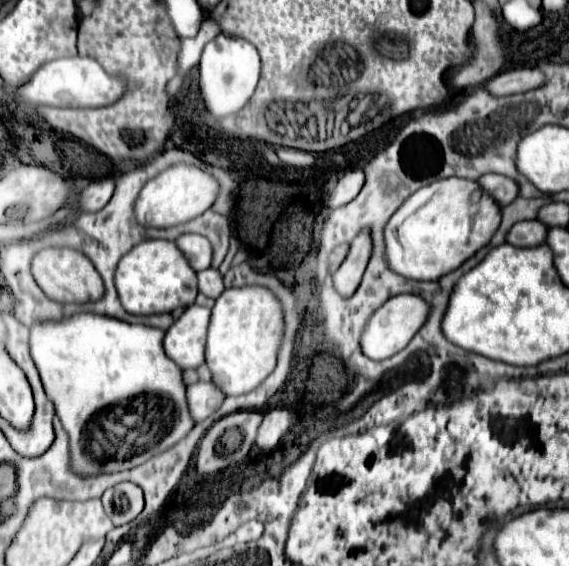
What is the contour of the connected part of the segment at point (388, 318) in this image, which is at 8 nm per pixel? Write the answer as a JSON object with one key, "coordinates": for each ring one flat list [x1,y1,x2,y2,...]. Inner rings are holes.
{"coordinates":[[416,294,392,296,388,302,384,302,384,306,380,306,372,314,370,322,366,324,366,330,362,334,362,352,372,360,386,360,386,358,394,356,396,352,400,352,408,346,408,342,414,338,414,334,424,326,428,314,430,314,430,304,424,298,420,298]]}

